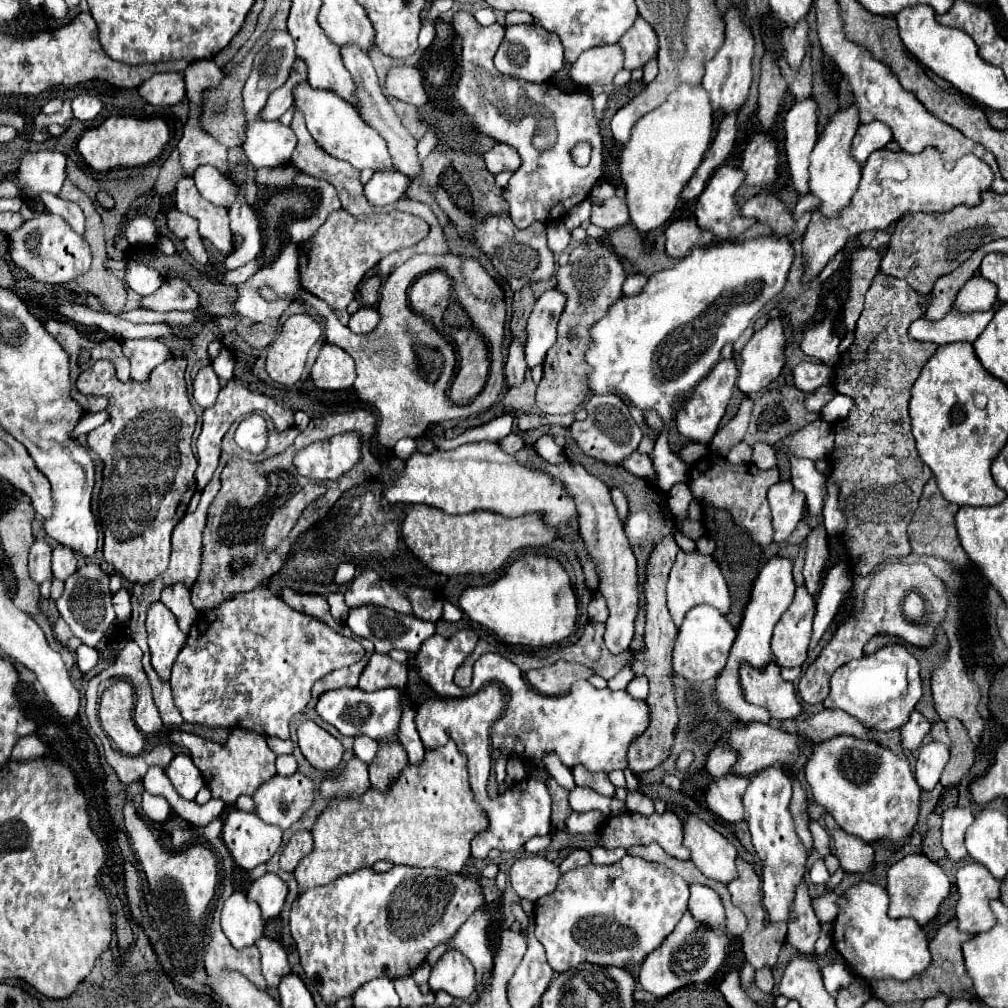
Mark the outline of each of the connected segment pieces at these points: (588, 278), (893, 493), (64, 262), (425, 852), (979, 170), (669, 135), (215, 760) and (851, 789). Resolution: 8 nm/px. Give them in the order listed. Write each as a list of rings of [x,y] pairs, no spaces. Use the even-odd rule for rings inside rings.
[[[602,239],[578,245],[570,255],[568,265],[560,267],[558,289],[566,293],[568,301],[558,323],[558,341],[546,355],[544,377],[536,391],[536,405],[542,413],[566,415],[574,411],[588,395],[588,387],[584,383],[584,347],[588,347],[588,327],[600,319],[600,315],[604,315],[604,311],[616,299],[620,299],[624,279],[626,273],[618,255],[608,249]]]
[[[878,271],[866,293],[856,339],[836,365],[834,389],[854,397],[856,405],[844,421],[834,425],[836,445],[830,455],[830,479],[840,489],[838,505],[846,517],[846,529],[840,537],[856,575],[872,573],[880,563],[910,553],[906,527],[918,507],[924,485],[932,477],[930,467],[918,457],[908,415],[910,389],[938,347],[936,343],[908,339],[906,333],[926,303],[928,297],[916,295],[908,283]]]
[[[44,213],[40,217],[34,217],[20,225],[16,231],[10,233],[10,247],[8,253],[12,261],[22,267],[26,273],[30,273],[36,281],[42,283],[68,283],[76,277],[84,275],[90,269],[90,247],[64,219]]]
[[[446,743],[436,751],[426,751],[426,757],[420,765],[406,765],[398,775],[388,793],[378,793],[368,789],[360,799],[342,799],[330,803],[318,817],[312,827],[314,849],[312,853],[298,863],[294,877],[300,893],[322,887],[344,873],[358,871],[362,867],[372,867],[376,861],[392,861],[394,865],[408,867],[438,867],[450,873],[460,873],[470,857],[470,839],[476,831],[486,827],[484,813],[476,807],[472,791],[468,791],[466,759],[456,749],[456,743]]]
[[[926,147],[916,155],[906,151],[896,153],[890,149],[874,151],[868,157],[868,163],[862,167],[862,179],[850,207],[846,207],[836,219],[820,219],[820,215],[816,215],[816,199],[812,199],[812,195],[798,199],[794,217],[798,219],[804,213],[812,213],[802,239],[802,283],[806,285],[818,277],[852,235],[872,229],[886,229],[906,213],[944,213],[956,205],[972,207],[980,203],[980,193],[990,189],[992,179],[994,175],[990,167],[974,155],[964,155],[962,159],[948,161],[934,147]]]
[[[680,85],[662,105],[644,115],[620,155],[620,177],[626,185],[630,221],[638,231],[666,223],[678,205],[684,185],[694,175],[712,137],[712,107],[702,85]]]
[[[170,731],[164,737],[168,743],[172,745],[184,745],[190,755],[194,765],[200,769],[206,785],[212,791],[214,799],[222,799],[228,805],[234,805],[236,799],[240,795],[252,795],[252,791],[266,779],[276,775],[276,755],[268,749],[266,745],[266,737],[264,735],[256,735],[256,733],[248,733],[248,731],[234,731],[230,733],[228,741],[224,745],[214,743],[214,741],[206,741],[202,737],[196,737],[192,733],[184,733],[184,731]]]
[[[838,735],[820,743],[806,765],[806,781],[812,799],[822,805],[850,835],[874,843],[886,841],[894,847],[912,835],[922,803],[922,789],[908,759],[880,743]]]

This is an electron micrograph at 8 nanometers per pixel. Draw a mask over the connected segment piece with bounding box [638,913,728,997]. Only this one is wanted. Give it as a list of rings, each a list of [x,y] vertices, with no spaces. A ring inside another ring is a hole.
[[[686,913],[676,925],[676,929],[668,935],[668,939],[642,961],[638,981],[642,989],[646,989],[656,997],[666,997],[668,993],[680,987],[708,981],[720,971],[726,957],[726,945],[728,939],[712,935],[708,927],[696,927],[696,923],[692,923],[692,915]]]

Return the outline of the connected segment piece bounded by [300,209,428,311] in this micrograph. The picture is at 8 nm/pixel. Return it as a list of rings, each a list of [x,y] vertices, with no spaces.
[[[340,209],[332,213],[316,235],[302,249],[300,277],[302,287],[326,301],[332,309],[346,309],[354,299],[354,291],[368,269],[372,269],[382,257],[394,249],[416,245],[428,235],[428,225],[408,213],[382,213],[374,219],[356,219],[348,211]]]

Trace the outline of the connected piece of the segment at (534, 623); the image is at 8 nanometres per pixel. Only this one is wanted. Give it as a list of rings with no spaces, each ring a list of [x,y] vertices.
[[[524,555],[490,585],[470,587],[460,597],[464,613],[512,645],[542,647],[566,639],[576,623],[576,595],[564,567],[546,555]]]

